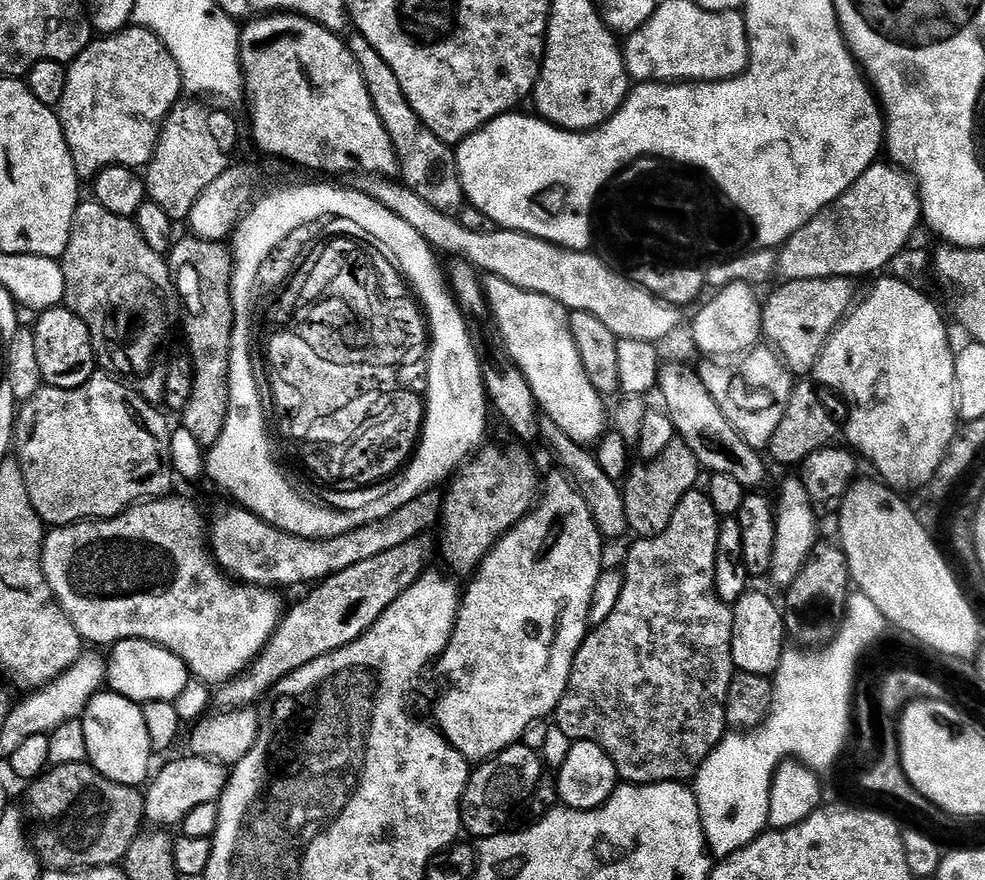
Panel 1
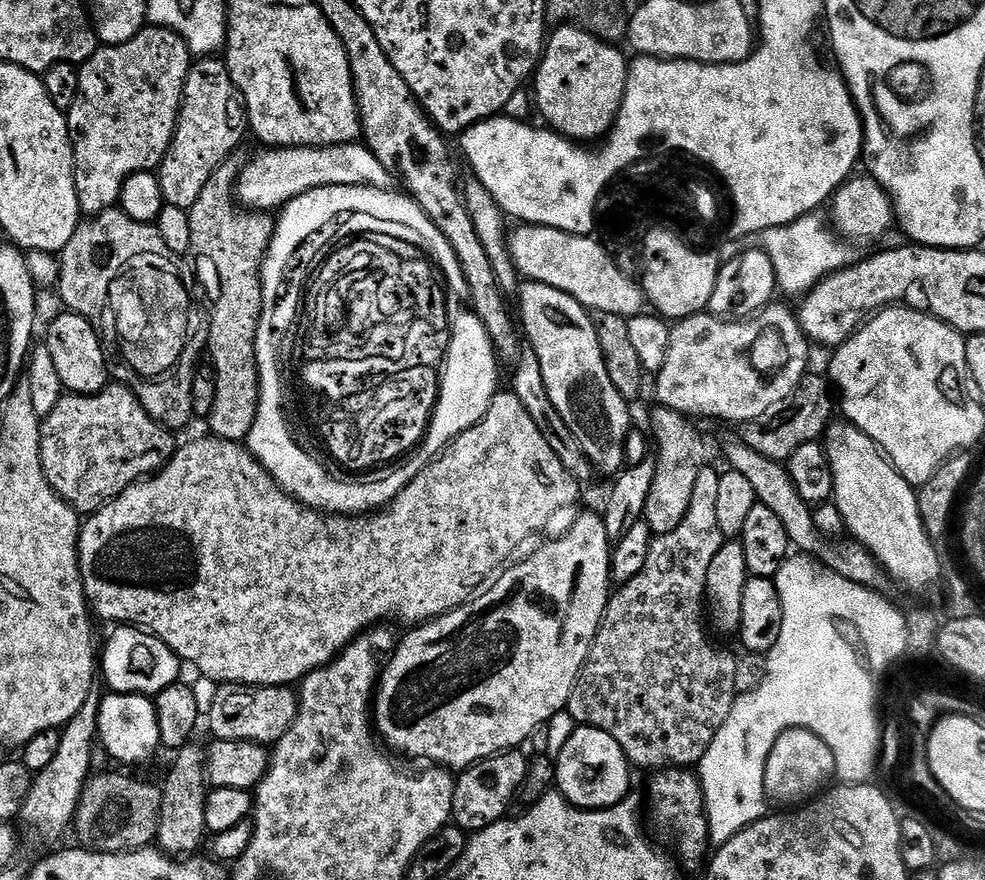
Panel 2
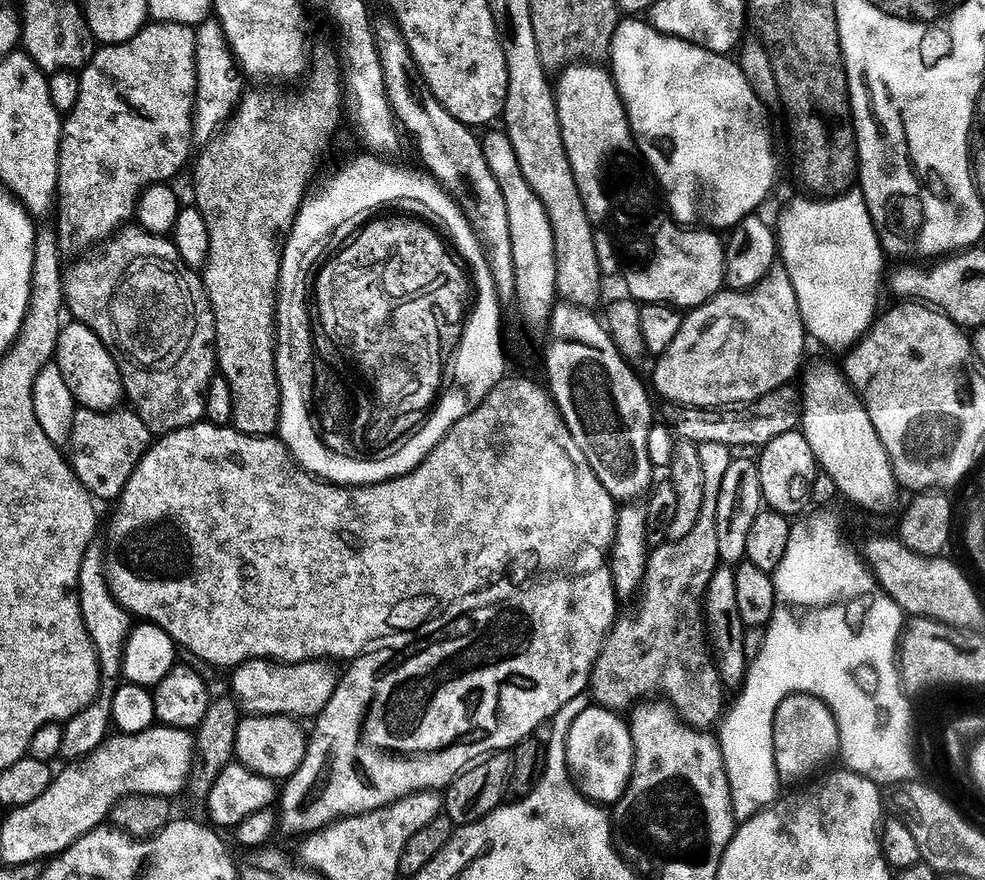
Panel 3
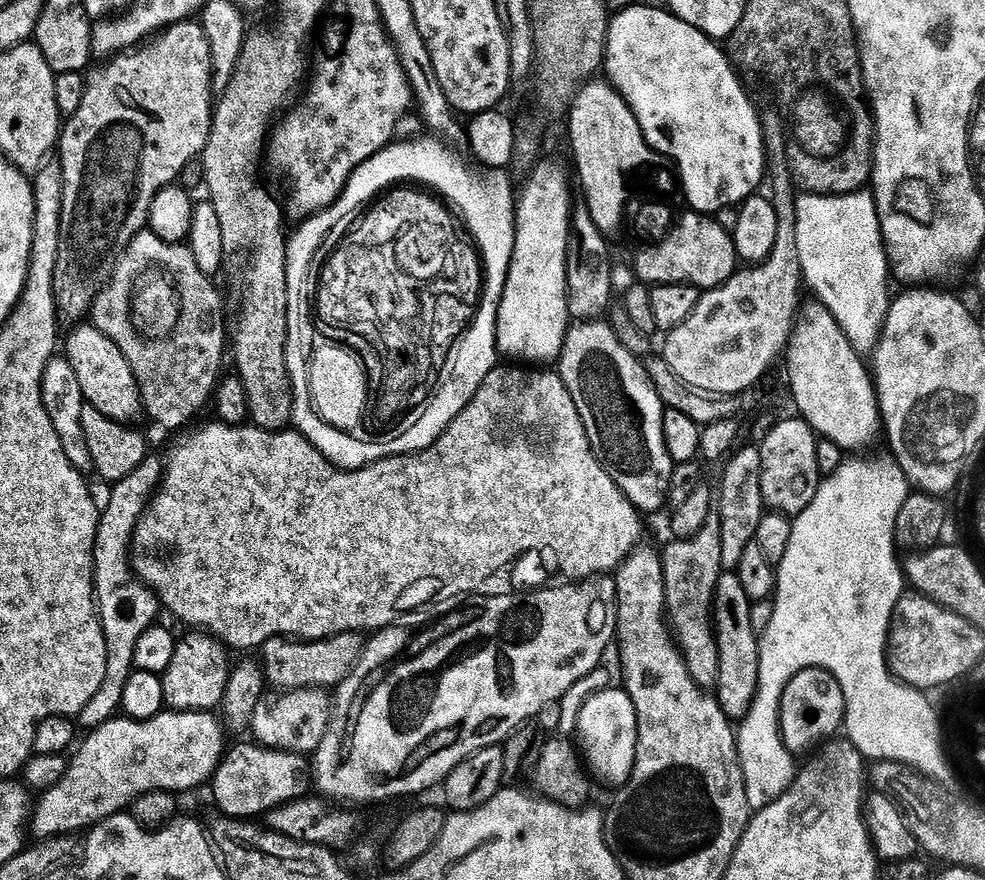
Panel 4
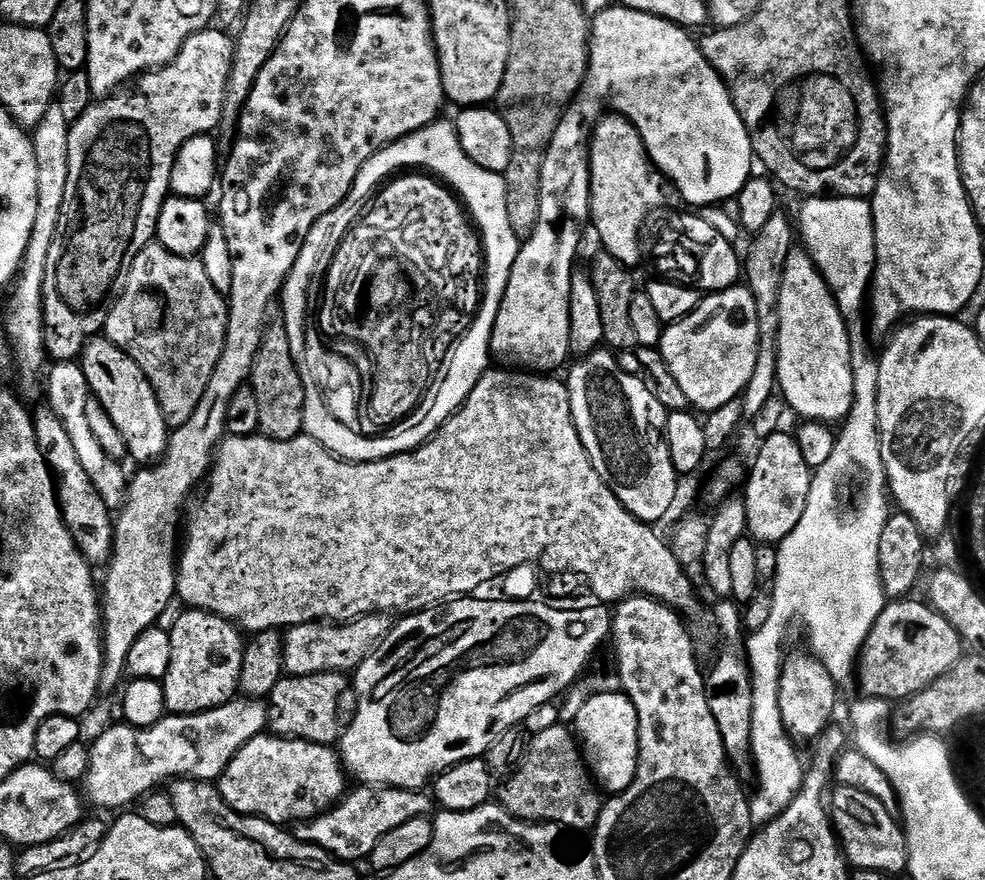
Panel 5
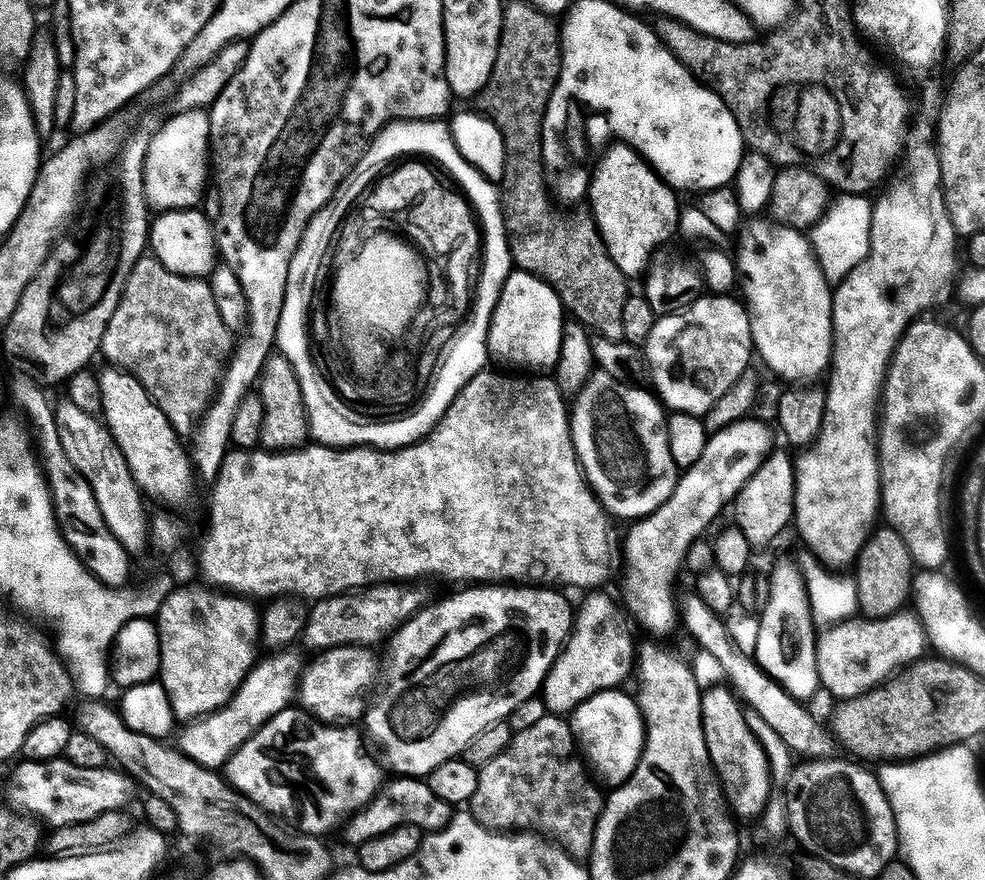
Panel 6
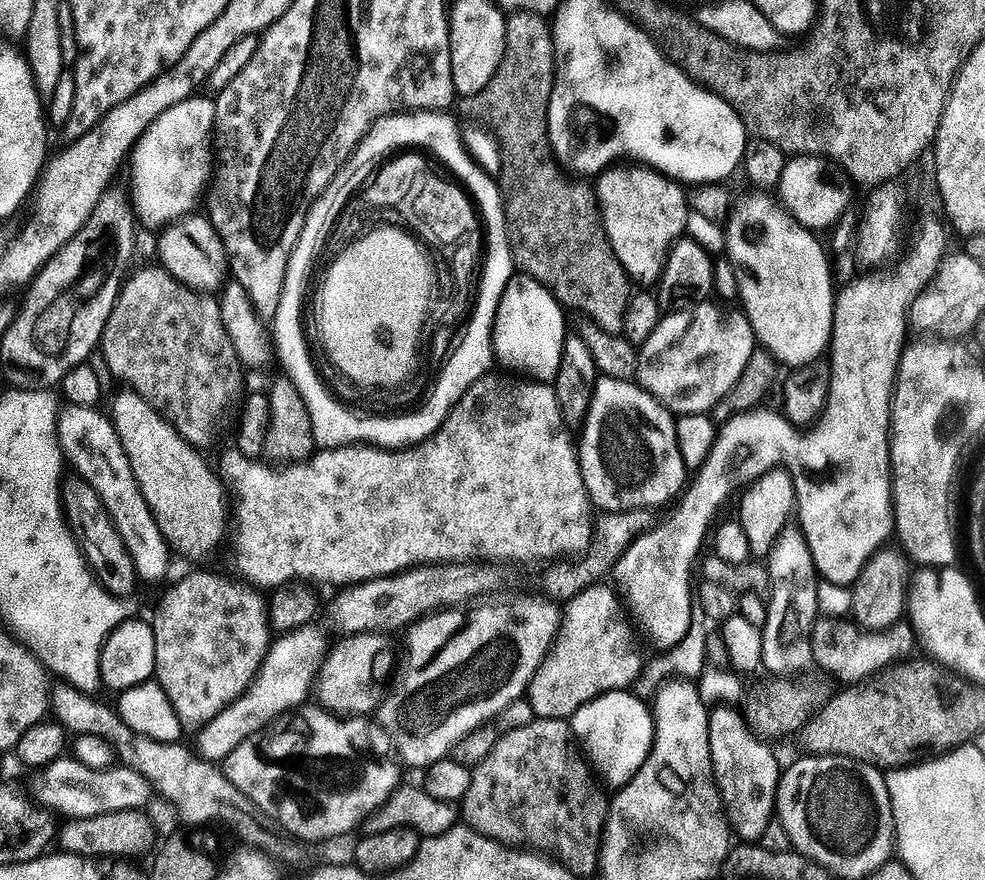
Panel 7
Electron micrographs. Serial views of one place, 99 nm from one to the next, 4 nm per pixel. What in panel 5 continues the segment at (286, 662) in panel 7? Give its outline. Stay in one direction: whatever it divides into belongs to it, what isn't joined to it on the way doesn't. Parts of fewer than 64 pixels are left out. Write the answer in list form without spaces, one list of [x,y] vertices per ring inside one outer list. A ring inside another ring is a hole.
[[[233,698],[209,712],[193,712],[190,716],[166,714],[148,728],[113,723],[90,744],[88,766],[82,776],[87,803],[124,810],[127,804],[135,805],[157,786],[175,778],[219,781],[234,754],[261,735],[269,720],[270,708],[263,699]]]

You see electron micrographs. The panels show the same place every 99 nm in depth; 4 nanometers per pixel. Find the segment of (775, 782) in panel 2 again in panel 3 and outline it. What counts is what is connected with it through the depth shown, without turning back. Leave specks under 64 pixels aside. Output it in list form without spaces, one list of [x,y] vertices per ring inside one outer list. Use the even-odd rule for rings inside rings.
[[[797,694],[783,700],[775,714],[774,742],[775,766],[781,783],[786,786],[787,784],[798,784],[808,779],[834,758],[837,759],[840,756],[841,736],[836,719],[833,718],[831,710],[815,696]]]

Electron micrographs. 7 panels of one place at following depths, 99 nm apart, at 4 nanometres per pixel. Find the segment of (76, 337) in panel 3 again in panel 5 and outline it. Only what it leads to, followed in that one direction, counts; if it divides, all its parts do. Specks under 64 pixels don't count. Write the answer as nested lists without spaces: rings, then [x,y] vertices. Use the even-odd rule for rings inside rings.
[[[93,338],[82,353],[82,369],[89,382],[91,395],[121,432],[126,452],[128,448],[129,454],[144,466],[159,461],[168,451],[170,425],[146,374],[134,362],[134,358],[127,356],[107,338]]]

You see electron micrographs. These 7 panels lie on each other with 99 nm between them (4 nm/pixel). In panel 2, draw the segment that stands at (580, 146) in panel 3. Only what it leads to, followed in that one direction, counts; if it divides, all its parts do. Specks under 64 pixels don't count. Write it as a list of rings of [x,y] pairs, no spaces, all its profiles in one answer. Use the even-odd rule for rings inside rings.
[[[560,26],[552,37],[547,37],[546,51],[534,73],[536,79],[536,104],[544,115],[543,123],[551,131],[568,140],[593,140],[597,133],[610,130],[616,113],[624,100],[624,87],[628,81],[629,61],[619,47],[613,46],[579,26]]]

